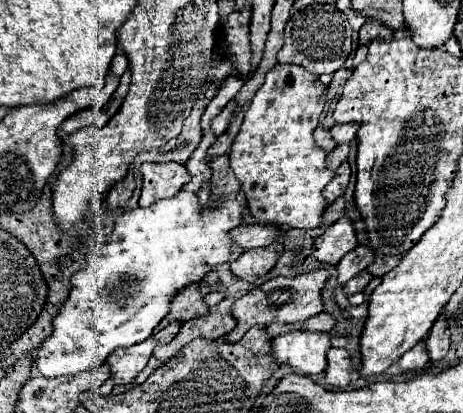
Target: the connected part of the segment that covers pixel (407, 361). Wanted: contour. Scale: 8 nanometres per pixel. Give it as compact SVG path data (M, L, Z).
M420 342L398 360L398 366L404 372L414 372L414 370L422 370L426 366L426 362L428 362L428 354L424 354L424 346Z

